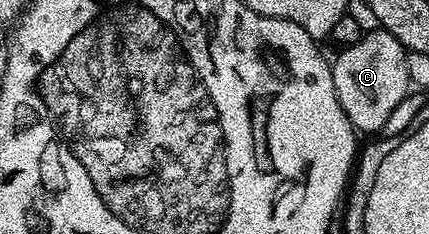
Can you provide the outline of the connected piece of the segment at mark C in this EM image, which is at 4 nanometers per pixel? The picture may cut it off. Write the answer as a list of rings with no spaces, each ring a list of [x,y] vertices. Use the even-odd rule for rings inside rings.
[[[373,27],[354,45],[344,46],[337,58],[332,58],[335,95],[358,134],[377,135],[393,117],[401,100],[411,90],[408,75],[409,53],[386,29]]]

